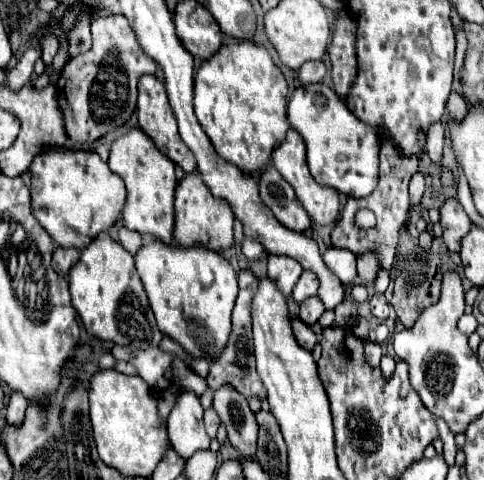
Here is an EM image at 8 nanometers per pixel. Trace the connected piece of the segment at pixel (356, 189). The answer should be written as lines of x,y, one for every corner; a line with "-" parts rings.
298,86
288,104
288,122
306,142
310,174
318,184
332,186
352,198
364,198
376,188
380,140
372,132
372,126
356,118
330,86

